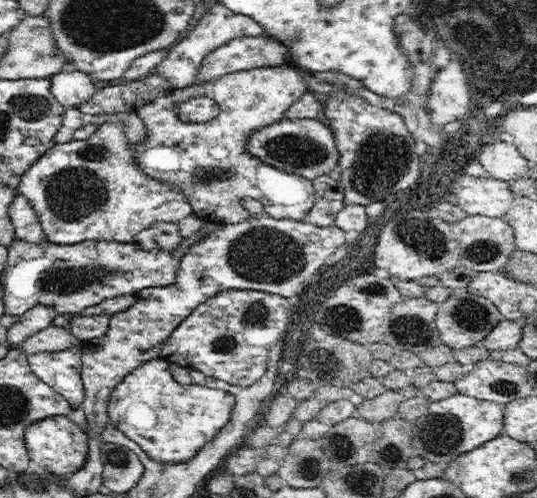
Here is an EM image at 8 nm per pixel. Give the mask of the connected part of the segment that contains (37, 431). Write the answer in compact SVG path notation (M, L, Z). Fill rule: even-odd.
M66 415L48 416L36 420L25 430L25 446L28 449L30 463L39 472L51 473L55 477L66 477L82 468L87 462L88 436L86 430Z

